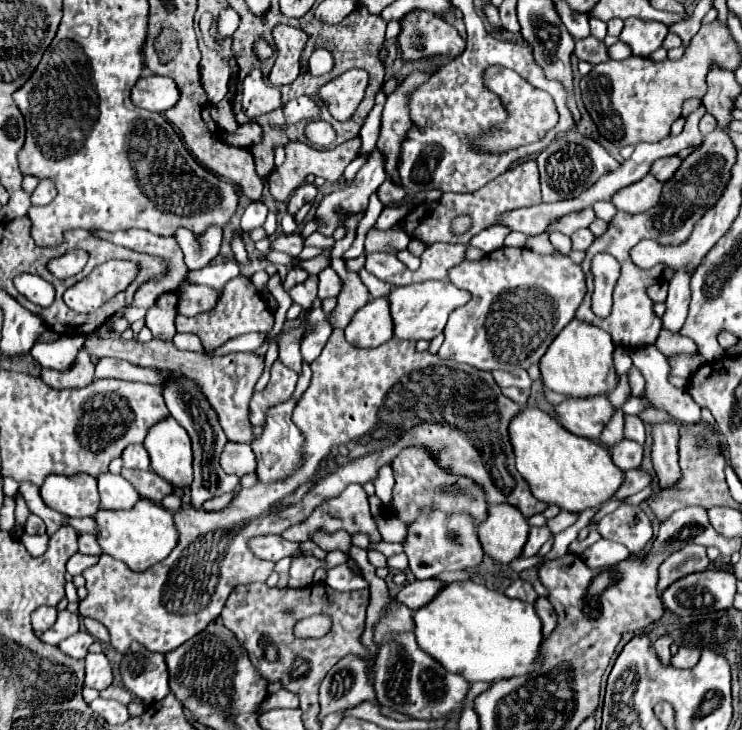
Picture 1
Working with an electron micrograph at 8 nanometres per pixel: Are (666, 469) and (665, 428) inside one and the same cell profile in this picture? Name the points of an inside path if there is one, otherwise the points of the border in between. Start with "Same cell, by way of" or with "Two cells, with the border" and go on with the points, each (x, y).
Same cell, by way of (660, 455), (669, 447)

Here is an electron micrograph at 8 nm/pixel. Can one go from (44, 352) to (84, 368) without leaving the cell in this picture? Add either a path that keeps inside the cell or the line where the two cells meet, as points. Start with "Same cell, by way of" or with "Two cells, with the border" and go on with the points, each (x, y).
Two cells, with the border (41, 368), (48, 368), (58, 371), (69, 369), (74, 364), (78, 351), (84, 346)

